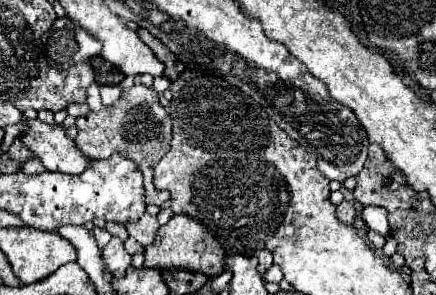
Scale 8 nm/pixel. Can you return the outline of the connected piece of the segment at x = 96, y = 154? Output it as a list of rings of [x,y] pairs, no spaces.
[[[136,83],[130,89],[124,89],[116,105],[102,107],[98,113],[88,113],[84,117],[76,119],[78,137],[74,139],[80,153],[84,153],[90,159],[108,159],[112,153],[120,153],[122,157],[132,159],[138,169],[144,175],[144,187],[146,187],[146,205],[162,205],[168,201],[166,191],[156,191],[152,185],[152,173],[154,165],[160,161],[160,157],[170,149],[171,117],[168,111],[160,105],[158,93],[152,87],[144,87]]]

